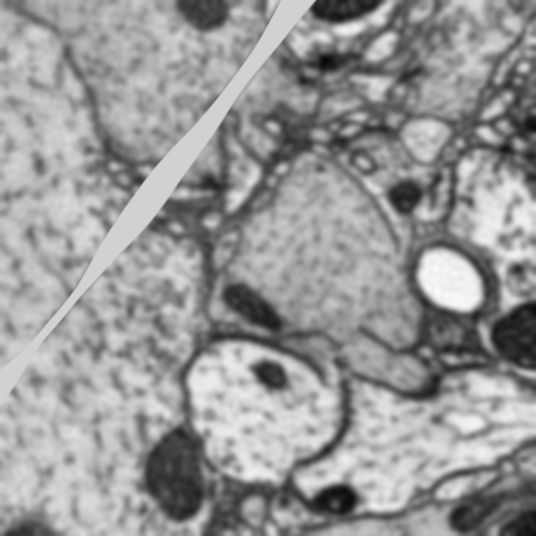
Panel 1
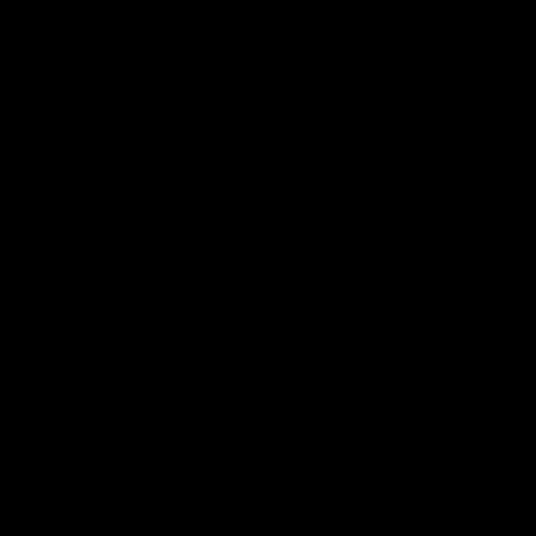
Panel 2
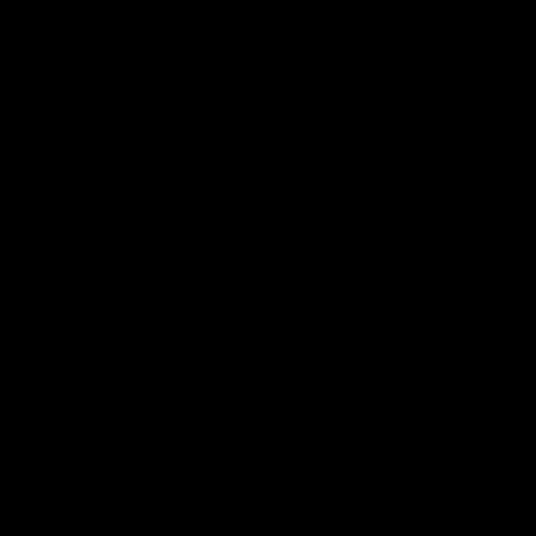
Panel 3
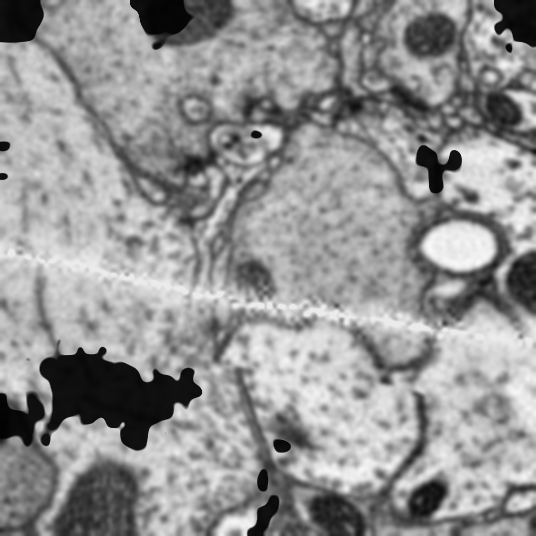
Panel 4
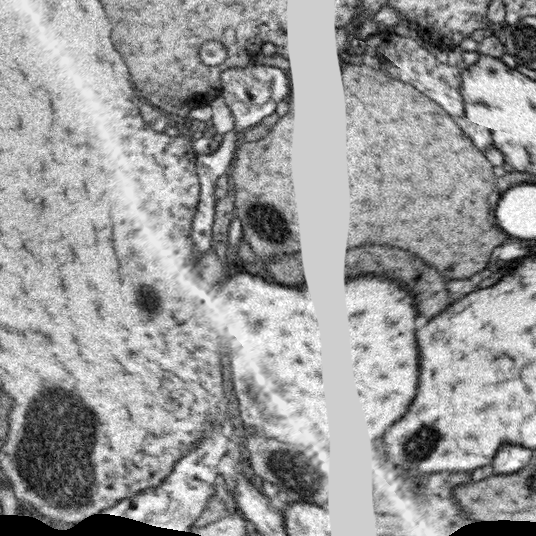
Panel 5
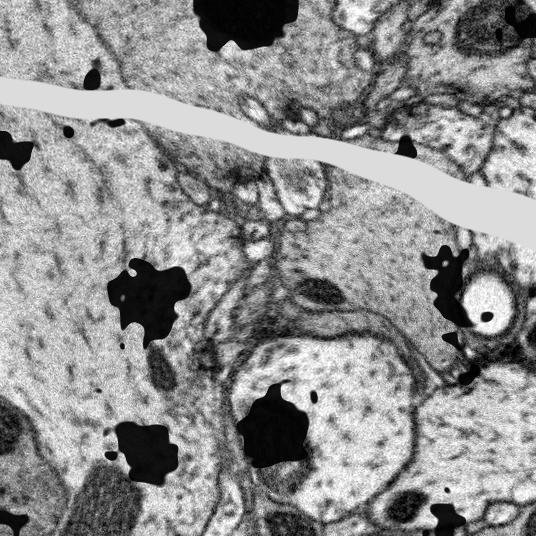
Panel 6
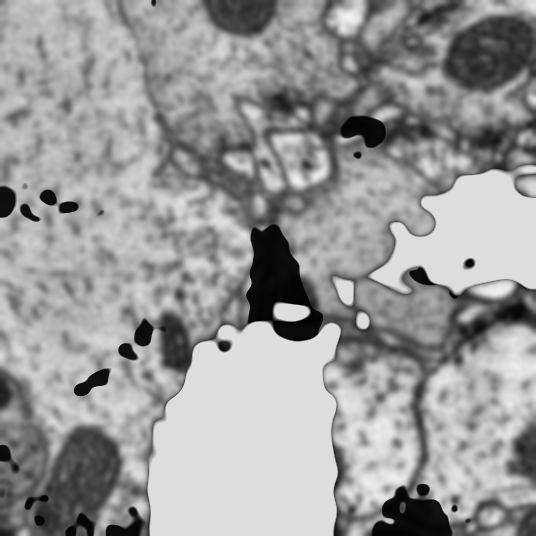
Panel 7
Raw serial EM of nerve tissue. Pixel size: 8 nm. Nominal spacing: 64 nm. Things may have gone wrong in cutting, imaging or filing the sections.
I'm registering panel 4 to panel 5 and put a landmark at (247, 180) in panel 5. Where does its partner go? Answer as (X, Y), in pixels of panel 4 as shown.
(240, 240)

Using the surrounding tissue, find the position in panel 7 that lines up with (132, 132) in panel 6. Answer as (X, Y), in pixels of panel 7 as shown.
(146, 109)

